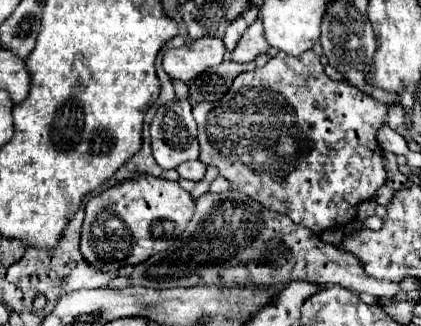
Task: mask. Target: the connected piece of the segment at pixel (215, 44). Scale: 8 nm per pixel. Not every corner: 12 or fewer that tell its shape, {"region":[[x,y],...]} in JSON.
{"region":[[220,38],[166,50],[170,78],[190,82],[224,60]]}

